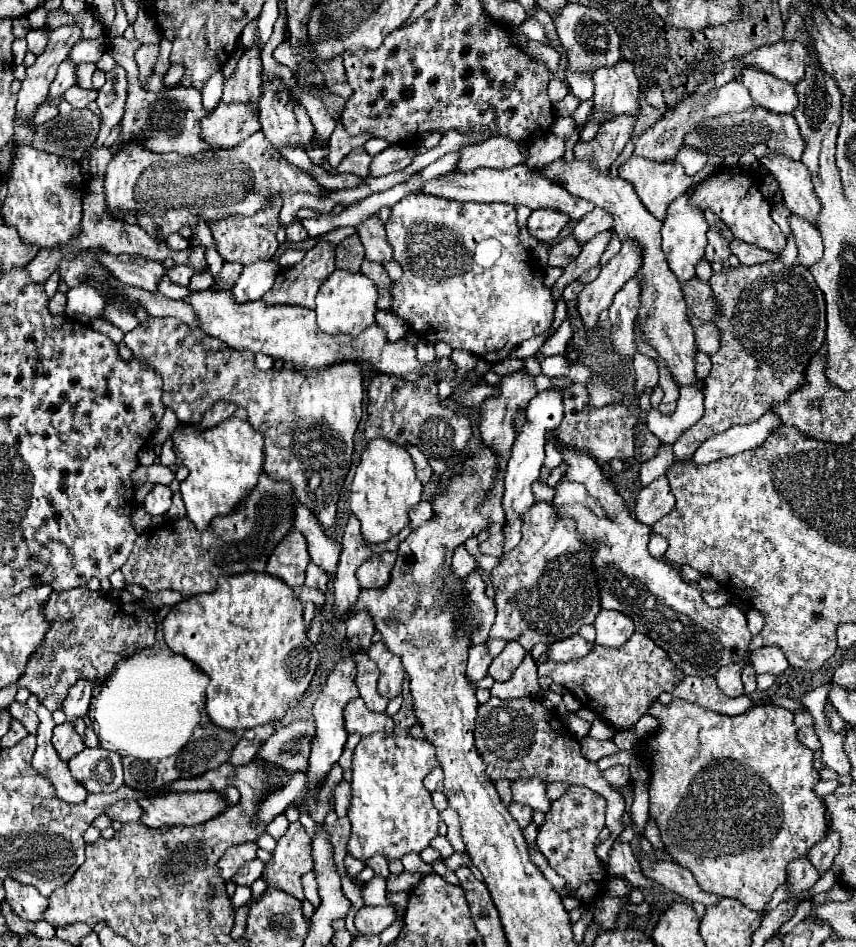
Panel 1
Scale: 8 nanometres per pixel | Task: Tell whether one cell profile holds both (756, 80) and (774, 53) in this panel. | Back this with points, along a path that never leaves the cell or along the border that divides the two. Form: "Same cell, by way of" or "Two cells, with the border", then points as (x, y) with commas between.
Two cells, with the border (741, 81), (742, 73), (746, 69), (757, 69), (765, 71), (779, 80), (795, 85)

